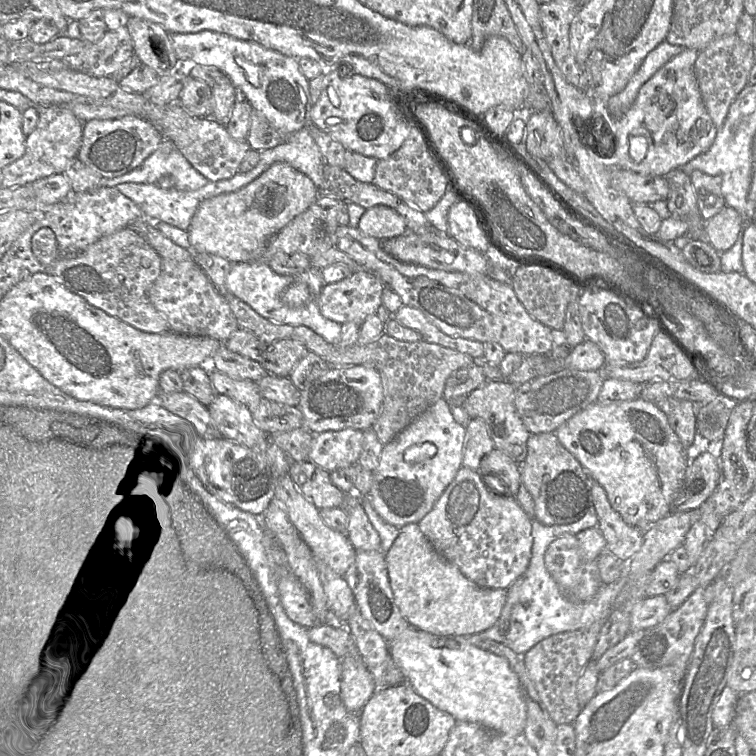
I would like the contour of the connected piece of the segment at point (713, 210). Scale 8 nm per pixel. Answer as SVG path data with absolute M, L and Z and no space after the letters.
M699 170L693 171L689 177L696 194L700 214L707 222L726 206L720 184L716 178Z

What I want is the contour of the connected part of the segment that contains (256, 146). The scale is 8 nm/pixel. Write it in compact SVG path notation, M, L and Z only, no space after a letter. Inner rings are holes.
M252 107L250 112L250 126L245 142L249 149L258 152L273 148L285 141L289 135L283 134L276 130L258 110Z

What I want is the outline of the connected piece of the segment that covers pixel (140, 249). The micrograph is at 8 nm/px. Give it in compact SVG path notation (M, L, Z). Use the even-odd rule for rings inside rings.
M43 227L34 233L31 249L36 259L45 267L46 273L57 278L70 291L84 298L92 306L103 310L128 325L146 333L160 334L170 331L166 318L153 306L149 299L149 289L161 273L161 257L135 230L125 227L104 236L74 258L61 258L55 233Z

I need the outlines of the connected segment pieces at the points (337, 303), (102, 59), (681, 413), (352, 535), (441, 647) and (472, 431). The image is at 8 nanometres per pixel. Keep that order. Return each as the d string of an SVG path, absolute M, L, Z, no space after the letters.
M360 270L352 272L348 277L331 284L323 285L317 305L323 317L340 325L348 322L362 324L364 320L377 313L382 304L384 284L372 271Z
M121 26L116 30L108 30L102 39L95 43L87 43L84 51L77 55L82 55L83 70L93 77L111 76L114 72L119 70L123 64L134 54L134 43L127 26Z
M676 398L662 399L655 404L666 415L683 448L687 450L696 434L696 404Z
M362 505L356 506L349 514L346 535L355 551L381 550L380 537Z
M408 627L390 642L389 652L407 684L436 708L451 714L456 721L478 723L491 732L508 736L524 733L526 704L523 689L517 675L502 656L474 646L464 637L438 636L414 627Z
M471 418L466 429L463 466L478 471L482 460L495 448L494 442L483 419Z

